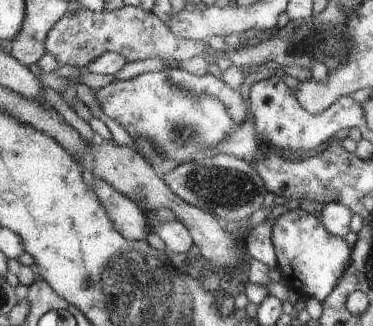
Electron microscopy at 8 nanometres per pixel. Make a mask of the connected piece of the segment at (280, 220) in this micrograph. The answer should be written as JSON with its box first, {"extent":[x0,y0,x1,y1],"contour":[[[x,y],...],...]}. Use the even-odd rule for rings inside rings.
{"extent":[270,208,354,303],"contour":[[[299,208],[288,211],[276,219],[270,238],[276,255],[276,269],[281,273],[286,284],[292,289],[297,289],[305,298],[316,298],[321,303],[337,288],[354,255],[354,247],[349,246],[347,240],[333,236],[327,232],[326,225],[319,218]]]}

